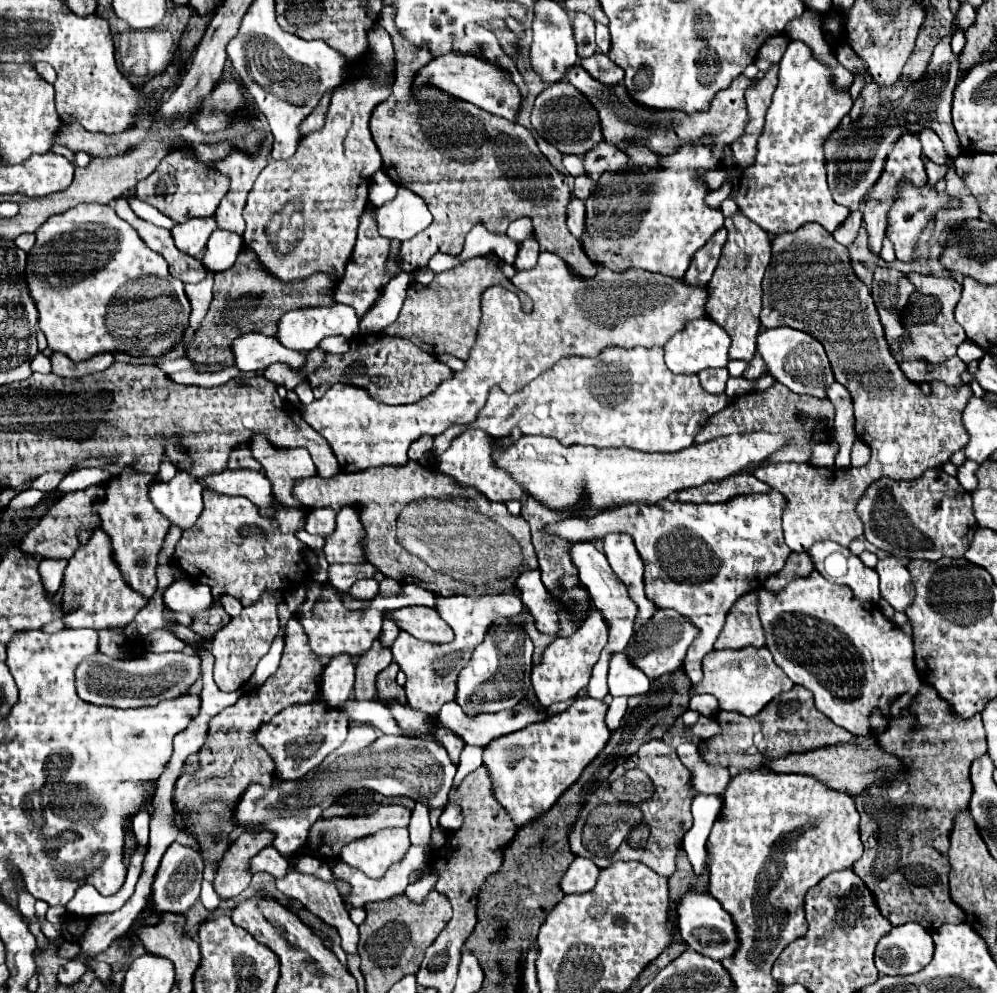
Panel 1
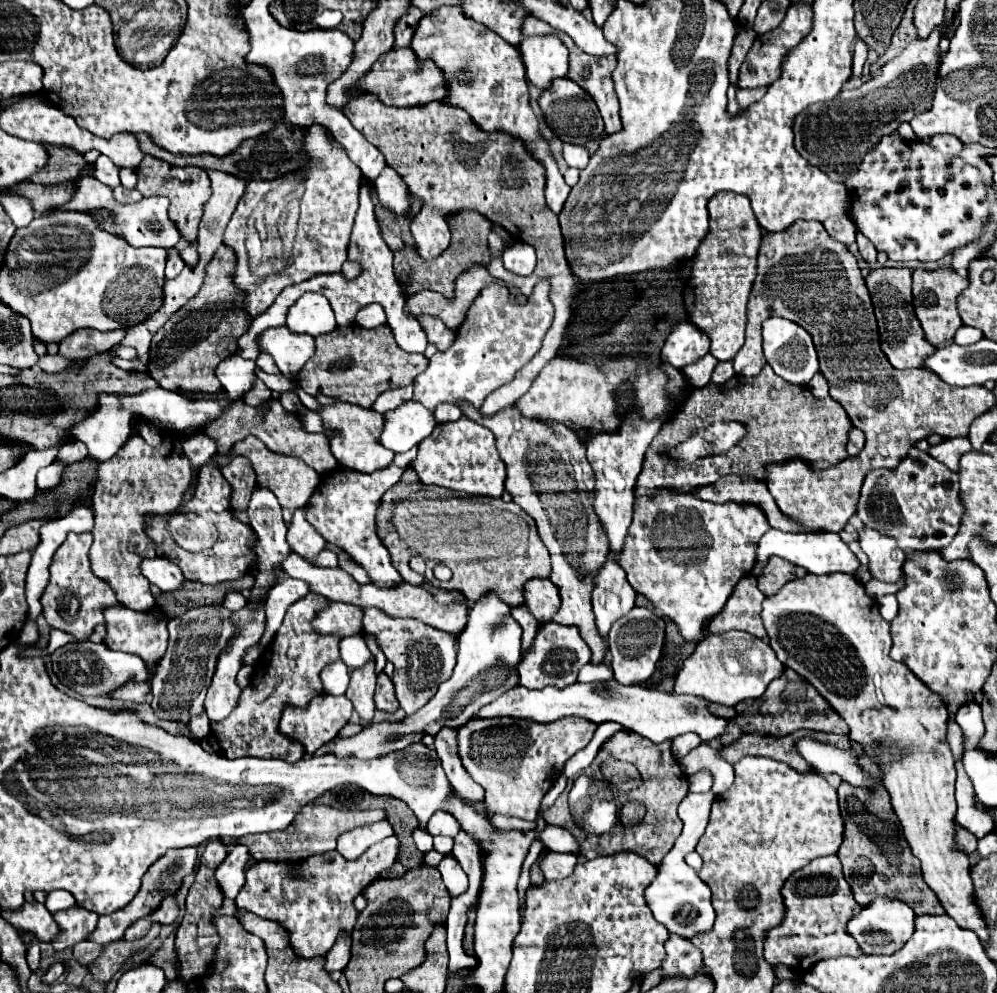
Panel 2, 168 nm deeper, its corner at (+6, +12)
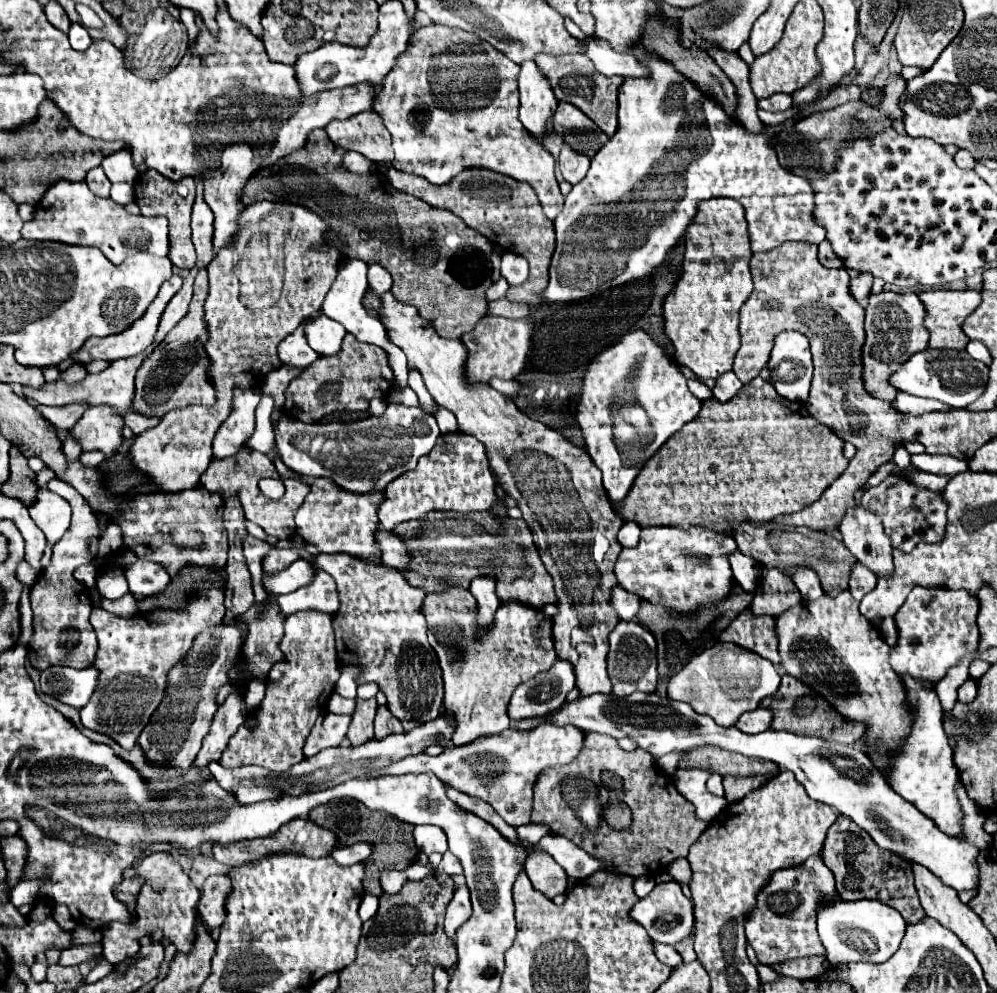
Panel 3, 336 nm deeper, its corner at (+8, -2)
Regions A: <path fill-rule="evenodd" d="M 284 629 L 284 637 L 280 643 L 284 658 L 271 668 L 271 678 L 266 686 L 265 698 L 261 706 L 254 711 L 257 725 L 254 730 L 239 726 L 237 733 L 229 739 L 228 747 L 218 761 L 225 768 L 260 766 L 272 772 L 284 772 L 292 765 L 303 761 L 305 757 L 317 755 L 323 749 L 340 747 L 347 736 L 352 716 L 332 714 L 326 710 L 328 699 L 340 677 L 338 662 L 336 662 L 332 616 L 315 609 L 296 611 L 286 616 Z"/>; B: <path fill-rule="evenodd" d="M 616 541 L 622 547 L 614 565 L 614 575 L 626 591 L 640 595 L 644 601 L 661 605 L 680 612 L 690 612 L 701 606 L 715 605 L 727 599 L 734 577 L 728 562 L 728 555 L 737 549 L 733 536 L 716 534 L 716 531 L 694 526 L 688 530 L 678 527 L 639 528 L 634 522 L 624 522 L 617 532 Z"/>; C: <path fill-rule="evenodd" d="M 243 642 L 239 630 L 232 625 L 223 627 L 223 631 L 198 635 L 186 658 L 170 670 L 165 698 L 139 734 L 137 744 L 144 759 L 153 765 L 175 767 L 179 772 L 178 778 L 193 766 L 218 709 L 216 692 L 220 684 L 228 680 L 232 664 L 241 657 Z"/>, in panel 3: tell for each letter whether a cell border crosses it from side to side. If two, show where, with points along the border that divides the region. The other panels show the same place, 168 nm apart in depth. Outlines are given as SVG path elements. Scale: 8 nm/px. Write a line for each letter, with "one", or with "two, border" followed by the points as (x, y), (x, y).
A: two, border (326, 711), (323, 711), (318, 716), (310, 728), (302, 748), (305, 756)
B: two, border (642, 528), (637, 544), (622, 548)
C: one

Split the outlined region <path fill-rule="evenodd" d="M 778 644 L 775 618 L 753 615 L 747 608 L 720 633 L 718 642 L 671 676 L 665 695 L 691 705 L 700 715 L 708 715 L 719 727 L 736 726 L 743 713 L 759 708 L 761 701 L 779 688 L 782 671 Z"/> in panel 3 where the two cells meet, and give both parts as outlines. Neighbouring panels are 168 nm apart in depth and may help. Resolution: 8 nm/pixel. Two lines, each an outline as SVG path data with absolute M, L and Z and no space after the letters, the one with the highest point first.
M747 608L720 633L719 641L735 643L780 667L779 638L774 617L756 616Z
M718 641L671 676L665 695L691 705L700 715L708 715L719 727L730 728L736 726L743 713L759 708L765 697L774 695L781 679L780 667L768 659L735 643Z

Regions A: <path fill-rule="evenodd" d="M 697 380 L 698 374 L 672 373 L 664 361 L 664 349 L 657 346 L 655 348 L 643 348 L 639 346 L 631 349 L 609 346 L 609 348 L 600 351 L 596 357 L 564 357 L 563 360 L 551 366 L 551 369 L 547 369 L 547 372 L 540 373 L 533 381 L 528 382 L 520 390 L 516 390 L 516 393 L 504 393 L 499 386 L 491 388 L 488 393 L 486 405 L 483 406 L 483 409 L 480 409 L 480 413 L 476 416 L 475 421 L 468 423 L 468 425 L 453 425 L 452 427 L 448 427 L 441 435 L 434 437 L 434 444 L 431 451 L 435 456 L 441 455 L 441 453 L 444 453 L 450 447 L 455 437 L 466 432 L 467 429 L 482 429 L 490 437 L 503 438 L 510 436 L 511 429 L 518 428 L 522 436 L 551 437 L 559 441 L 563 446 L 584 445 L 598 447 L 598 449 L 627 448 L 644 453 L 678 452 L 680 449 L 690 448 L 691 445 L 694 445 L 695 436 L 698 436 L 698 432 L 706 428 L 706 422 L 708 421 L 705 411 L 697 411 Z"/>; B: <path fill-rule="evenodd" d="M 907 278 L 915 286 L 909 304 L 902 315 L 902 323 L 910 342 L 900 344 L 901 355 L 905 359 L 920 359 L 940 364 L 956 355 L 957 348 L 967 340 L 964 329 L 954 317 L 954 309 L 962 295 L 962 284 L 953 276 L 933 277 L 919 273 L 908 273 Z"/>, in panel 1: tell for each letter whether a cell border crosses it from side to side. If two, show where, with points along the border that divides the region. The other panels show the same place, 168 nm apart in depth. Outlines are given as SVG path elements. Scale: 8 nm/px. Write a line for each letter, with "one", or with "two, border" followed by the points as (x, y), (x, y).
A: one
B: one

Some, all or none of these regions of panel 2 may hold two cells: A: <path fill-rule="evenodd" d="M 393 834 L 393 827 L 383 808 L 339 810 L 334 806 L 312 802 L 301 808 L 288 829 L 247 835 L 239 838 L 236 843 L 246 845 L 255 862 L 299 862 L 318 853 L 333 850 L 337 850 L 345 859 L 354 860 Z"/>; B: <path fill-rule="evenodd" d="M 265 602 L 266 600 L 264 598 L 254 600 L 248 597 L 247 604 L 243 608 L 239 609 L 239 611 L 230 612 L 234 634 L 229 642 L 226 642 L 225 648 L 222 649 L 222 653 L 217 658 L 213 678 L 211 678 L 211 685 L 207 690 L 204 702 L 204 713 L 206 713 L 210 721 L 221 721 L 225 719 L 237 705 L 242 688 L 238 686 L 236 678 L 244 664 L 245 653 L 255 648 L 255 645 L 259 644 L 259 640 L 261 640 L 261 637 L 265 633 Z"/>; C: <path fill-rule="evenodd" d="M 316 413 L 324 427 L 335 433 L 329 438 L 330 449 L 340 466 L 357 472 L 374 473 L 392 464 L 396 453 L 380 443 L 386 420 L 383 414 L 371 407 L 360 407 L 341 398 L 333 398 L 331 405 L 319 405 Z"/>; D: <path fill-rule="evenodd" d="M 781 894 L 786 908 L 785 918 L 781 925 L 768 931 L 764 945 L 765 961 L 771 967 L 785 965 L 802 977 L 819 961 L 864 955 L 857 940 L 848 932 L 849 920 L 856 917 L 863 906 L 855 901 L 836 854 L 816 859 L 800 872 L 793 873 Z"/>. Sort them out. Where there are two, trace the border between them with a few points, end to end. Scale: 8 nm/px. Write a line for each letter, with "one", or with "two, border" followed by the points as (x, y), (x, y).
A: two, border (386, 819), (383, 818), (356, 826), (343, 832), (336, 839), (336, 849)
B: one
C: one
D: one

